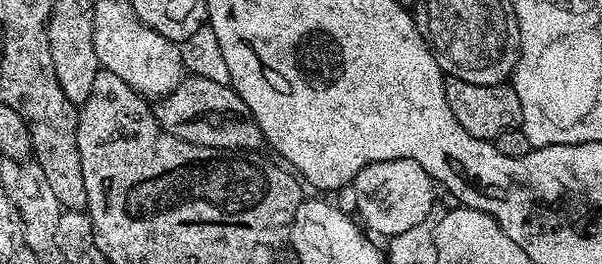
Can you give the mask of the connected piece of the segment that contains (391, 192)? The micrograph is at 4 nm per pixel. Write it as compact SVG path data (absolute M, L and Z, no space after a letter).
M394 159L393 161L370 163L368 167L361 169L357 173L357 177L353 181L354 187L355 207L359 210L359 215L357 214L358 222L368 232L376 231L376 233L371 233L374 233L376 236L385 235L384 237L401 234L415 225L426 222L429 217L427 214L431 211L431 202L435 199L435 190L437 190L431 175L425 173L425 169L421 169L421 165L417 165L417 161L413 161L412 159Z

